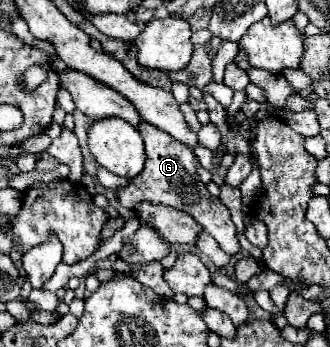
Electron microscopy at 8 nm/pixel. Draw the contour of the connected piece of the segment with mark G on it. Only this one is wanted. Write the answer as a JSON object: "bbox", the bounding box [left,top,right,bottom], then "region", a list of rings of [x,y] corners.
{"bbox":[116,122,240,256],"region":[[[148,122],[140,124],[138,130],[144,138],[148,158],[146,158],[144,170],[136,178],[132,178],[126,188],[116,190],[120,204],[128,210],[134,210],[136,204],[150,202],[150,204],[164,204],[180,212],[186,212],[220,244],[224,252],[228,252],[228,256],[238,254],[240,244],[236,238],[236,226],[230,220],[230,210],[218,198],[212,198],[210,192],[206,190],[206,184],[200,182],[196,174],[196,164],[194,164],[194,152],[190,148],[184,148],[184,144],[180,144],[178,140],[172,140],[166,132],[158,130],[156,126]]]}

